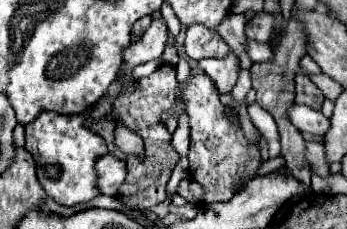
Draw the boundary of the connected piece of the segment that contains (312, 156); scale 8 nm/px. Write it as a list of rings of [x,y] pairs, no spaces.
[[[316,142],[306,144],[306,160],[308,160],[308,162],[314,166],[314,172],[316,172],[316,174],[320,174],[320,176],[330,174],[328,166],[326,166],[324,146],[322,146],[322,144],[316,144]]]

